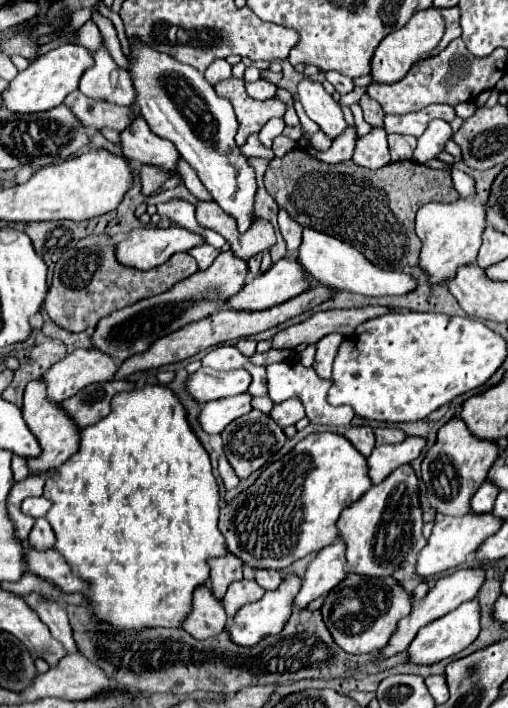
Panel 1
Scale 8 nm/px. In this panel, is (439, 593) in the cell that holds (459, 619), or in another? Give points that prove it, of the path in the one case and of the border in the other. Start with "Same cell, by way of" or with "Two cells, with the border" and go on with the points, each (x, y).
Two cells, with the border (406, 652), (411, 641), (415, 639), (417, 633), (423, 627), (432, 623), (435, 619), (444, 617), (447, 613), (454, 611), (459, 605), (475, 598)

